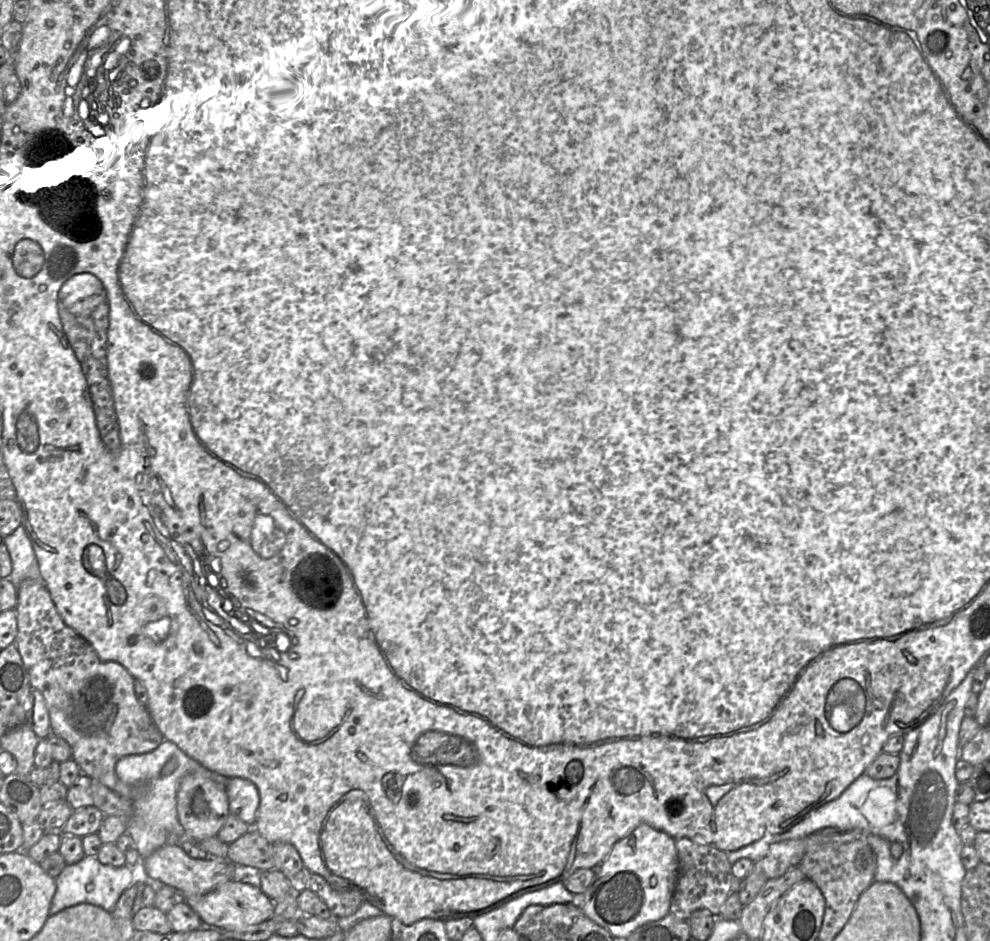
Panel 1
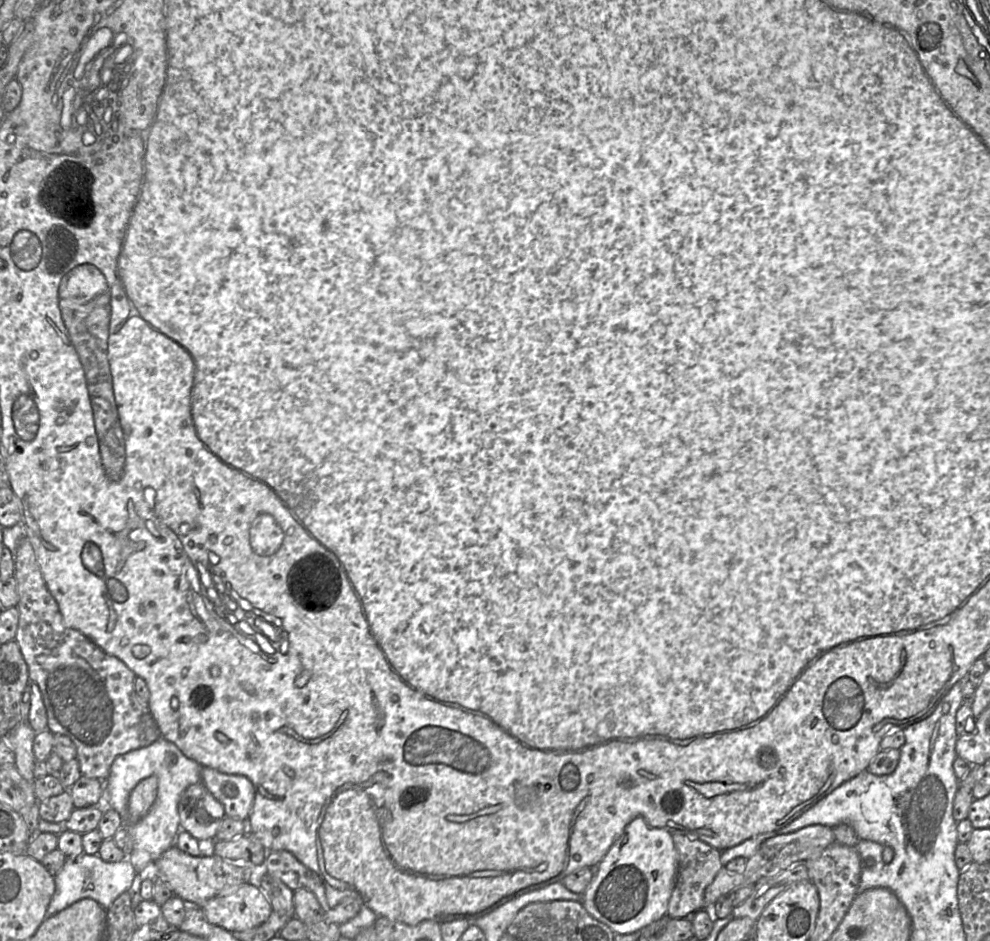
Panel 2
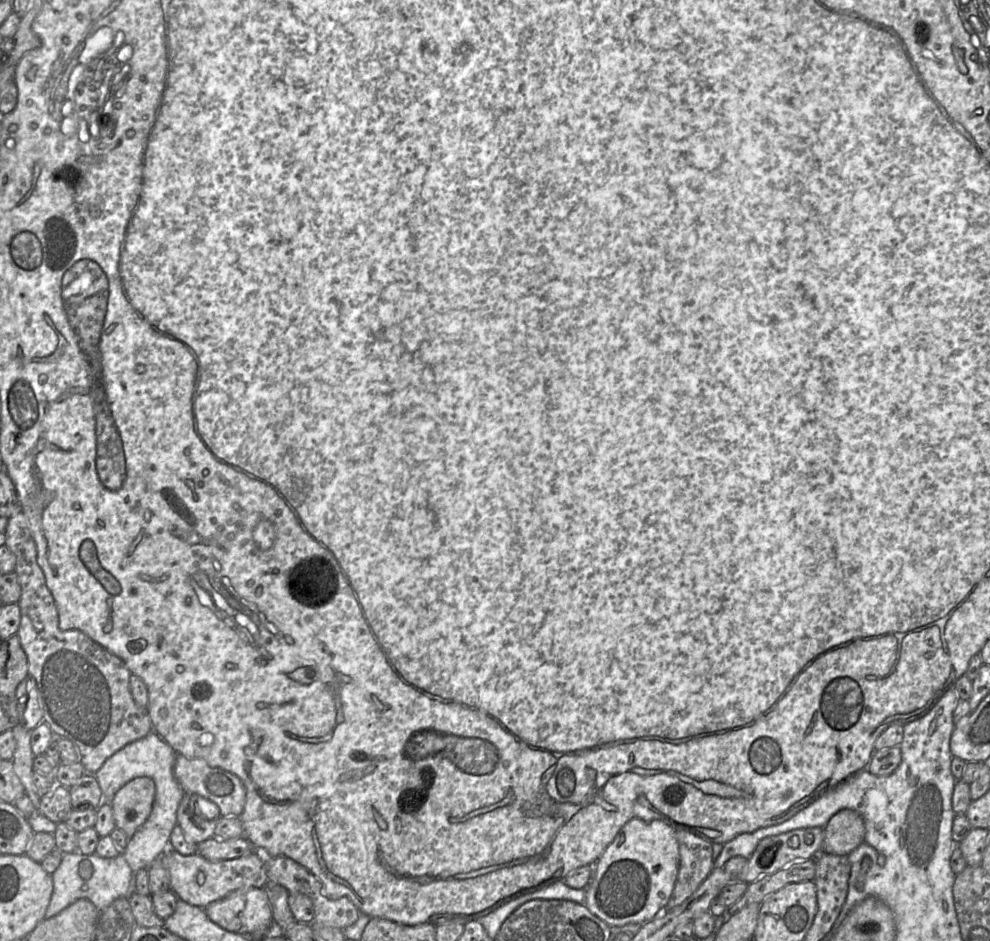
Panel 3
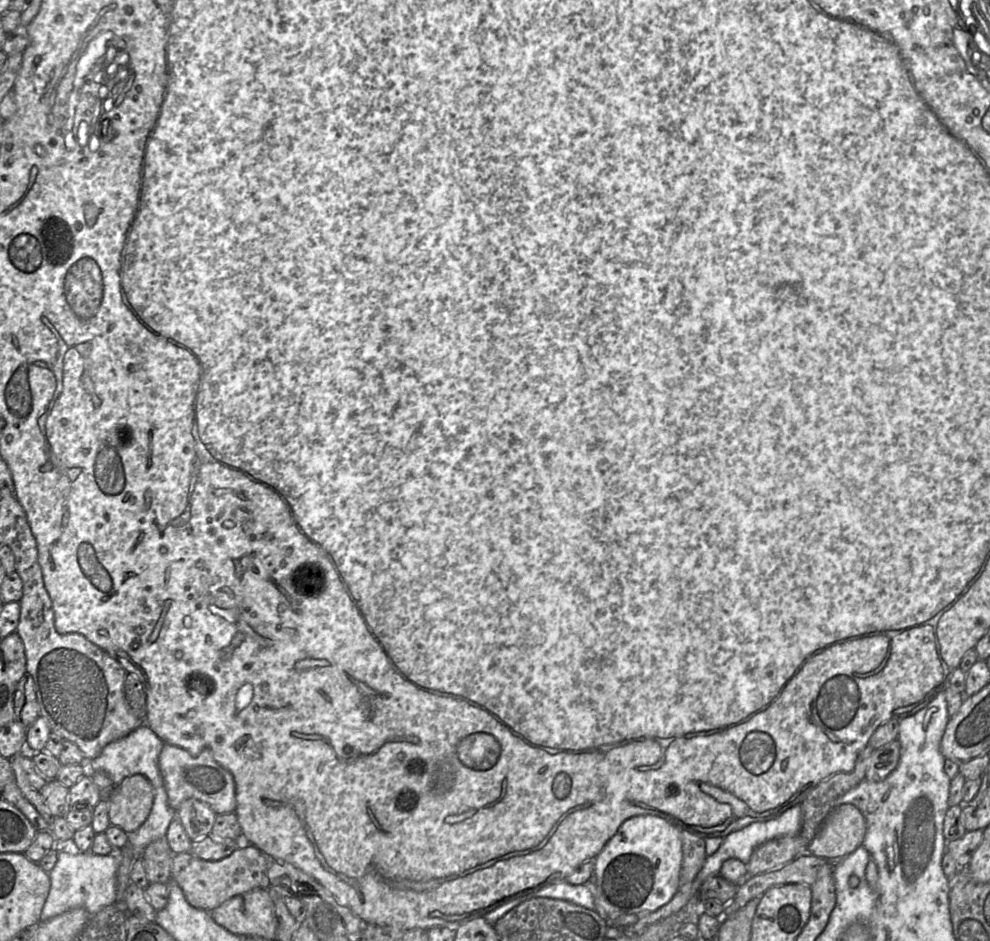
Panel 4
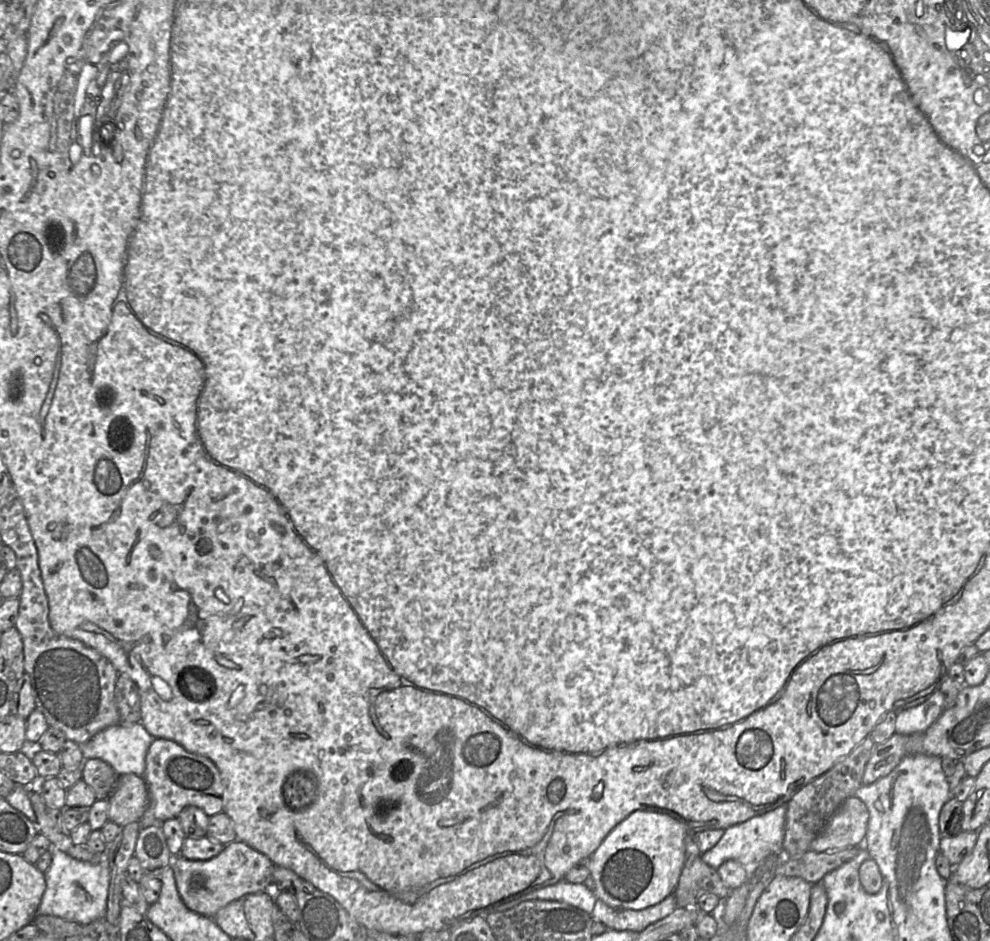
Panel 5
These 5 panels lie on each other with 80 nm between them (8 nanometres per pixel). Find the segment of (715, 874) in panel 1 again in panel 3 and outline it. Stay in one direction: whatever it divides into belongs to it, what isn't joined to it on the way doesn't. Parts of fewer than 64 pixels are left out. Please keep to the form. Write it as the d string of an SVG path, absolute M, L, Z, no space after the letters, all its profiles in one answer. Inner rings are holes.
M676 830L675 833L679 843L678 875L665 910L682 904L714 869L710 842L686 830Z

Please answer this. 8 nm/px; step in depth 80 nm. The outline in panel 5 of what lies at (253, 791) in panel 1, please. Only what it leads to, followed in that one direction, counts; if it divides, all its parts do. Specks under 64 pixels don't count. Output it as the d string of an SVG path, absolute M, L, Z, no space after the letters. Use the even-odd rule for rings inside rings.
M155 739L146 755L143 776L149 792L149 808L158 822L177 817L183 808L196 806L209 817L223 812L225 784L216 765L206 756L192 753L168 739Z

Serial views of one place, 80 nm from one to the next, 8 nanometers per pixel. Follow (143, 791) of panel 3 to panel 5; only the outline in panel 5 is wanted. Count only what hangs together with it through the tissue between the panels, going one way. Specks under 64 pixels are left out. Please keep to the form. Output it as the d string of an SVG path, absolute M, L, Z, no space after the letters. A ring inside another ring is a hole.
M133 773L120 775L108 800L109 821L121 827L140 822L150 803L144 778Z

